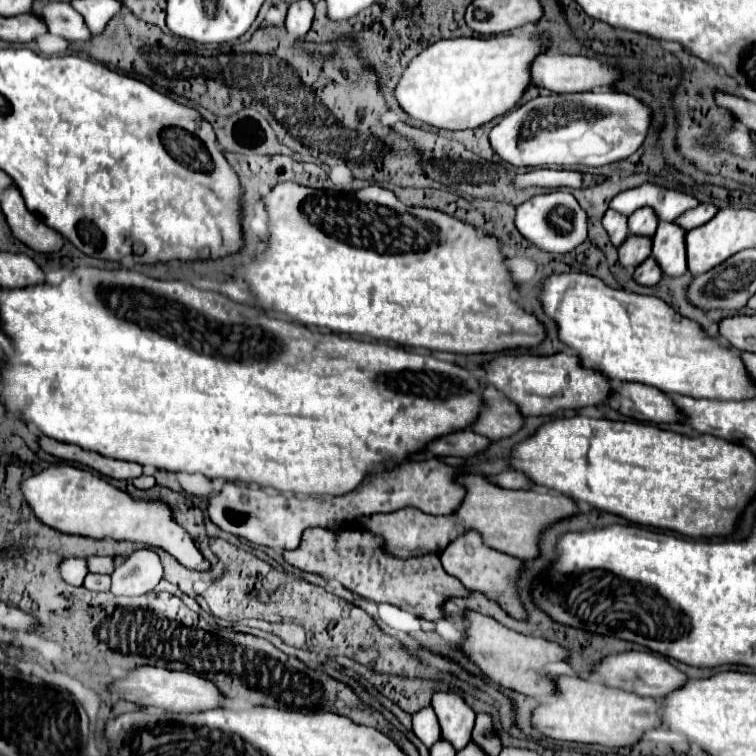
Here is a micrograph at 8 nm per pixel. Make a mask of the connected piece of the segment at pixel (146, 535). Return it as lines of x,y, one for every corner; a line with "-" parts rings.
50,466
40,474
32,474
20,482
20,490
36,518
46,526
56,528
64,534
80,534
92,538
114,538
132,540
150,546
160,546
172,554
180,564
192,570
206,570
208,562
202,558
192,538
180,528
168,508
162,502
134,500
126,492
110,486
96,474
80,470
76,466

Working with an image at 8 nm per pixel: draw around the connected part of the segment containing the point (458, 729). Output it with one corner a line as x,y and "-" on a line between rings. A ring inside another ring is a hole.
446,692
434,694
432,708
438,716
442,738
452,742
456,750
462,750
470,742
470,732
476,718
472,708
460,696

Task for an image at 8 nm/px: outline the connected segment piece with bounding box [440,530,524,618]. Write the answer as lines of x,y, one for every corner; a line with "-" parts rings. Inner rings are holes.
472,530
472,532
466,532
464,536
456,538
452,544
448,544
448,548
440,554
440,560
442,560
444,570
446,570
448,574
460,578
460,582
462,582
468,590
480,590
480,592
484,592
488,598
500,602
500,606
502,606
510,616
514,616
514,618
524,618
524,610
522,610
522,606
520,606
520,602
518,602
516,586
514,586
514,578
516,578
516,574
518,574
520,560
488,548
474,530

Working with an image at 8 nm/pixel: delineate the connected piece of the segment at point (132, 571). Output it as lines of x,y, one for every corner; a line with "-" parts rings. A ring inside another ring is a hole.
148,548
134,550
112,572
112,592
116,596
142,596
162,580
162,564
158,554

